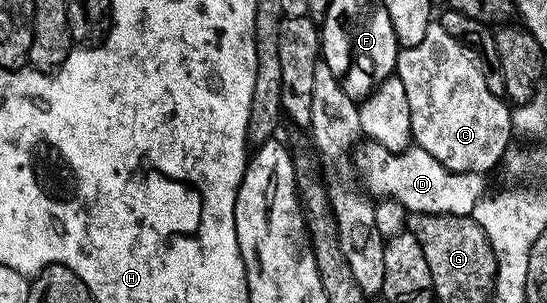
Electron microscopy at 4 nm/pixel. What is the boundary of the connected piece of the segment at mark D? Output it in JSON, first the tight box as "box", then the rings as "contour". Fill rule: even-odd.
{"box":[355,139,487,217],"contour":[[[370,139],[356,150],[355,173],[364,192],[377,199],[403,203],[409,213],[446,213],[468,217],[475,203],[487,193],[486,178],[480,173],[456,173],[445,169],[439,159],[431,159],[431,155],[422,149],[410,147],[393,153]]]}

